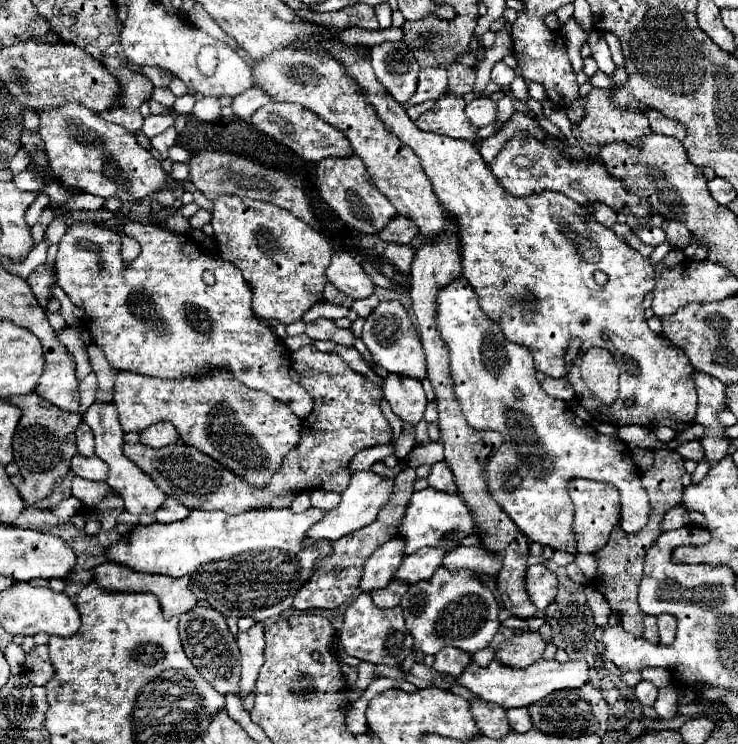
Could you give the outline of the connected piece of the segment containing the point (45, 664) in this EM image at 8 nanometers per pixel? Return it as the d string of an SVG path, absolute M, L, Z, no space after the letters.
M38 645L32 649L25 659L23 673L34 685L46 685L52 679L54 671L48 657L48 645Z

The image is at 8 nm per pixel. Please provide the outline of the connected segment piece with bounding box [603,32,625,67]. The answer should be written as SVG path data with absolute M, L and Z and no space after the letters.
M604 32L603 37L608 43L612 59L617 67L624 67L625 59L622 53L620 41L616 35L610 32Z

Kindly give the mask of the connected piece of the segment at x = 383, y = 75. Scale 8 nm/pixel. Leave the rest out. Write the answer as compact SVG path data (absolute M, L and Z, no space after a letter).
M384 41L370 47L370 61L378 81L398 101L406 103L416 91L420 65L404 41Z

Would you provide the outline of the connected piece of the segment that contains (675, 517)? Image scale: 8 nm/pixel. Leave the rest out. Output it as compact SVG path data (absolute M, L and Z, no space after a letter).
M676 507L674 511L666 511L664 519L662 519L662 531L672 531L672 529L680 529L684 525L688 525L690 519L688 519L688 513L684 507Z

